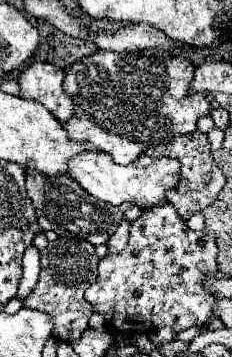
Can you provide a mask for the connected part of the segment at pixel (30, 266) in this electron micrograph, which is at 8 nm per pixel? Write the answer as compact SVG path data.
M30 246L24 252L24 278L32 278L32 274L40 274L40 254L36 246Z

